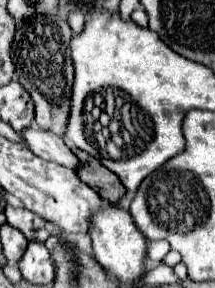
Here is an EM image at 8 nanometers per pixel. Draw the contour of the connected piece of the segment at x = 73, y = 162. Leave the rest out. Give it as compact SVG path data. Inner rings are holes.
M32 126L22 136L24 136L28 148L42 160L52 160L52 162L72 168L72 170L78 170L84 166L84 162L78 160L78 156L74 156L74 152L56 134L50 134L50 132L44 132L44 130L38 130L36 126Z

